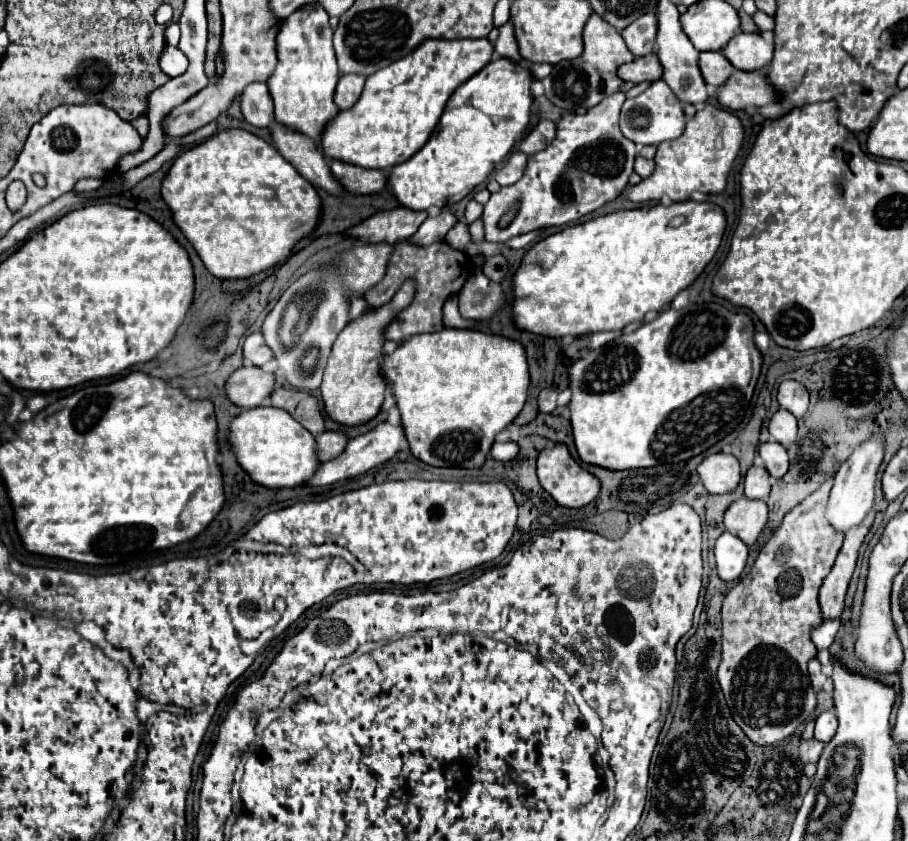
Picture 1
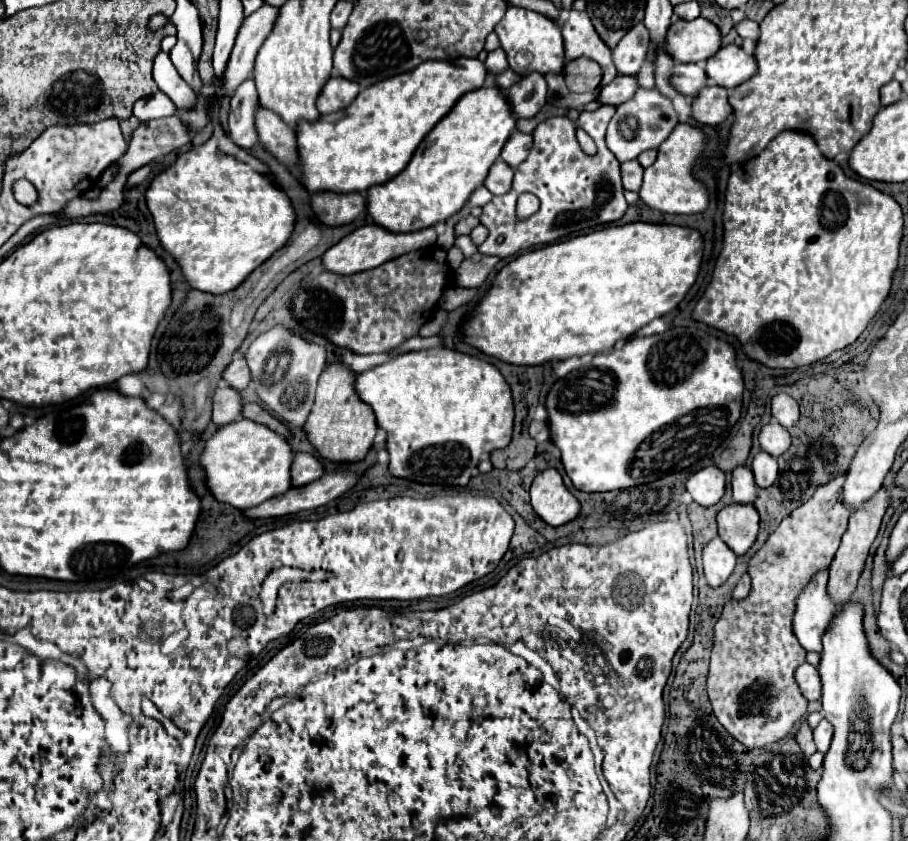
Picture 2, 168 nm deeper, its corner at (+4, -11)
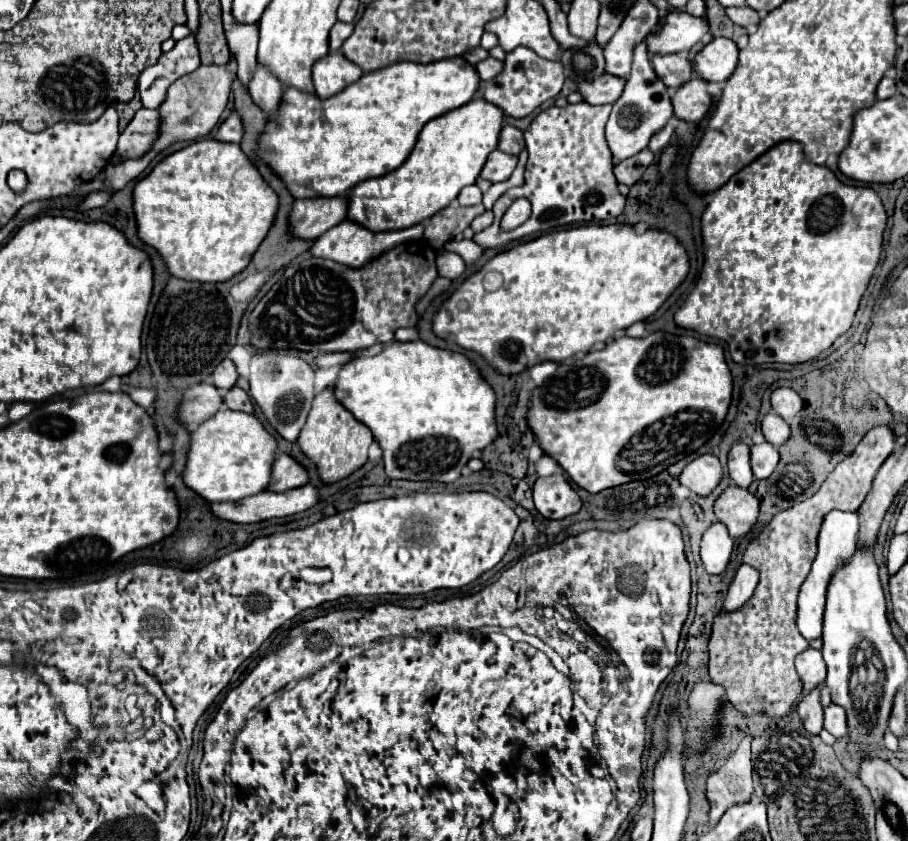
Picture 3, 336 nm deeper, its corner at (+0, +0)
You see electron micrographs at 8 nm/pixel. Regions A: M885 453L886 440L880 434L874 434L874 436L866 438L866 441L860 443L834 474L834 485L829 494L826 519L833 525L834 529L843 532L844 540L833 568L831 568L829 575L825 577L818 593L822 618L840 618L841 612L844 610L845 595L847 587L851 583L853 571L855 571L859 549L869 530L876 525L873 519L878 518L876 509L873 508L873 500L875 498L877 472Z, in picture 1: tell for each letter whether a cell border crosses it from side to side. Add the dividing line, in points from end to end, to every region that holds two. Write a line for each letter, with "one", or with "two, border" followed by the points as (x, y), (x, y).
A: two, border (872, 507), (856, 525), (843, 533)

